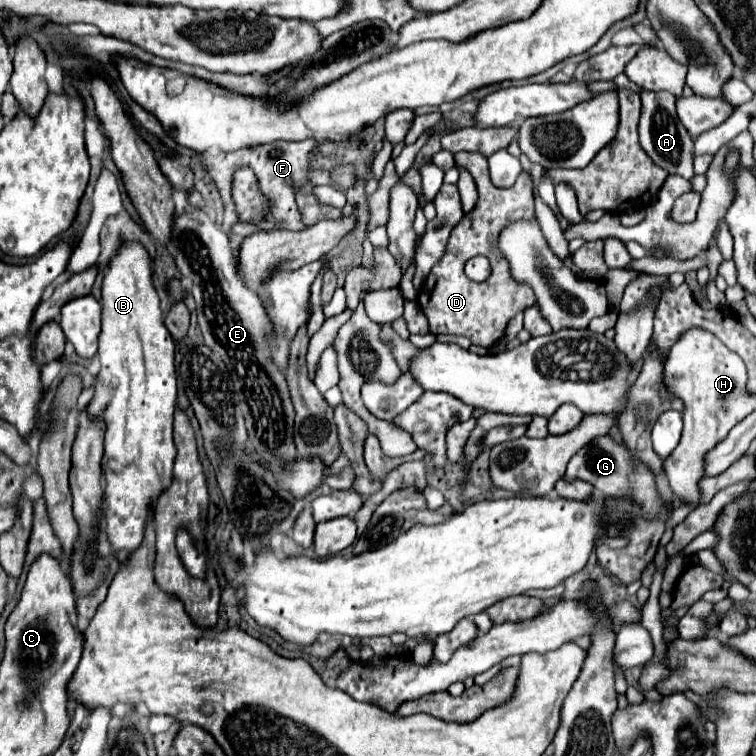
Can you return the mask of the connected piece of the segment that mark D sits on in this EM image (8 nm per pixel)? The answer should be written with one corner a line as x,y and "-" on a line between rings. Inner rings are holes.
455,153
455,165
463,167
471,173
477,191
479,191
479,201
475,209
465,215
451,231
449,243
443,251
443,257
439,263
431,269
431,273
425,279
423,289
419,291
421,299
421,311
429,319
429,327
433,335
439,333
451,333
451,335
465,335
471,339
473,345
479,347
493,347
503,333
507,323
527,307
535,303
535,293
529,289
525,283
515,283
513,275
509,271
509,263
505,261
503,253
499,251
499,233
503,227
507,227
513,221
521,219
535,219
533,211
533,189
529,181
529,173
521,171
515,185
509,189
499,189
491,183
489,179
489,167
487,167
487,157
481,153
-
485,255
491,261
493,273
487,281
475,283
469,277
465,277
463,267
471,257

